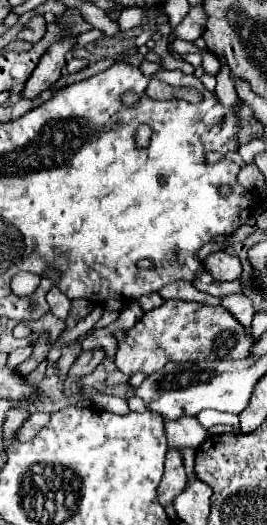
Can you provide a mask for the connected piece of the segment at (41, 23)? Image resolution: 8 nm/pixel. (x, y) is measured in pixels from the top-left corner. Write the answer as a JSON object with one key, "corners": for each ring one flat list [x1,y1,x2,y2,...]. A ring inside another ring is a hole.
{"corners":[[33,16,33,18,23,26,23,30,17,34,17,38,33,44,35,40,41,40,43,34,45,34,45,18,43,18,43,16]]}

